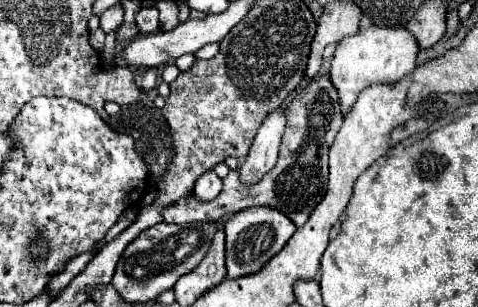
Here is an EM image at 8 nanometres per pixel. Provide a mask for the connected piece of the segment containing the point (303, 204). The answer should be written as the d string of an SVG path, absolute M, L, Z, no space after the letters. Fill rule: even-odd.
M328 75L314 77L304 89L298 91L298 95L290 101L290 119L286 125L286 135L282 139L278 163L272 171L268 171L256 185L244 185L240 181L238 171L230 171L224 177L222 195L214 199L214 203L198 203L194 197L180 199L172 207L164 211L166 223L194 223L194 221L210 221L216 223L224 215L232 215L236 211L248 209L248 207L274 207L286 217L290 217L296 227L302 227L310 213L316 209L316 205L326 195L328 185L328 149L338 133L338 127L342 125L342 111L340 111L340 99L338 91L332 85Z

